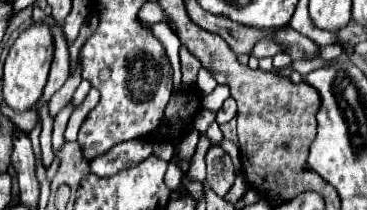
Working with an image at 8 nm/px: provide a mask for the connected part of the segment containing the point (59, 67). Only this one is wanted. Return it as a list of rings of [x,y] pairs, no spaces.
[[[53,26],[51,32],[53,32],[53,38],[55,38],[55,58],[53,58],[53,64],[51,64],[51,74],[49,74],[47,86],[43,90],[43,98],[41,98],[41,102],[37,102],[37,106],[33,110],[39,110],[45,102],[49,102],[49,98],[65,84],[65,80],[69,76],[69,46],[65,42],[63,28]]]

